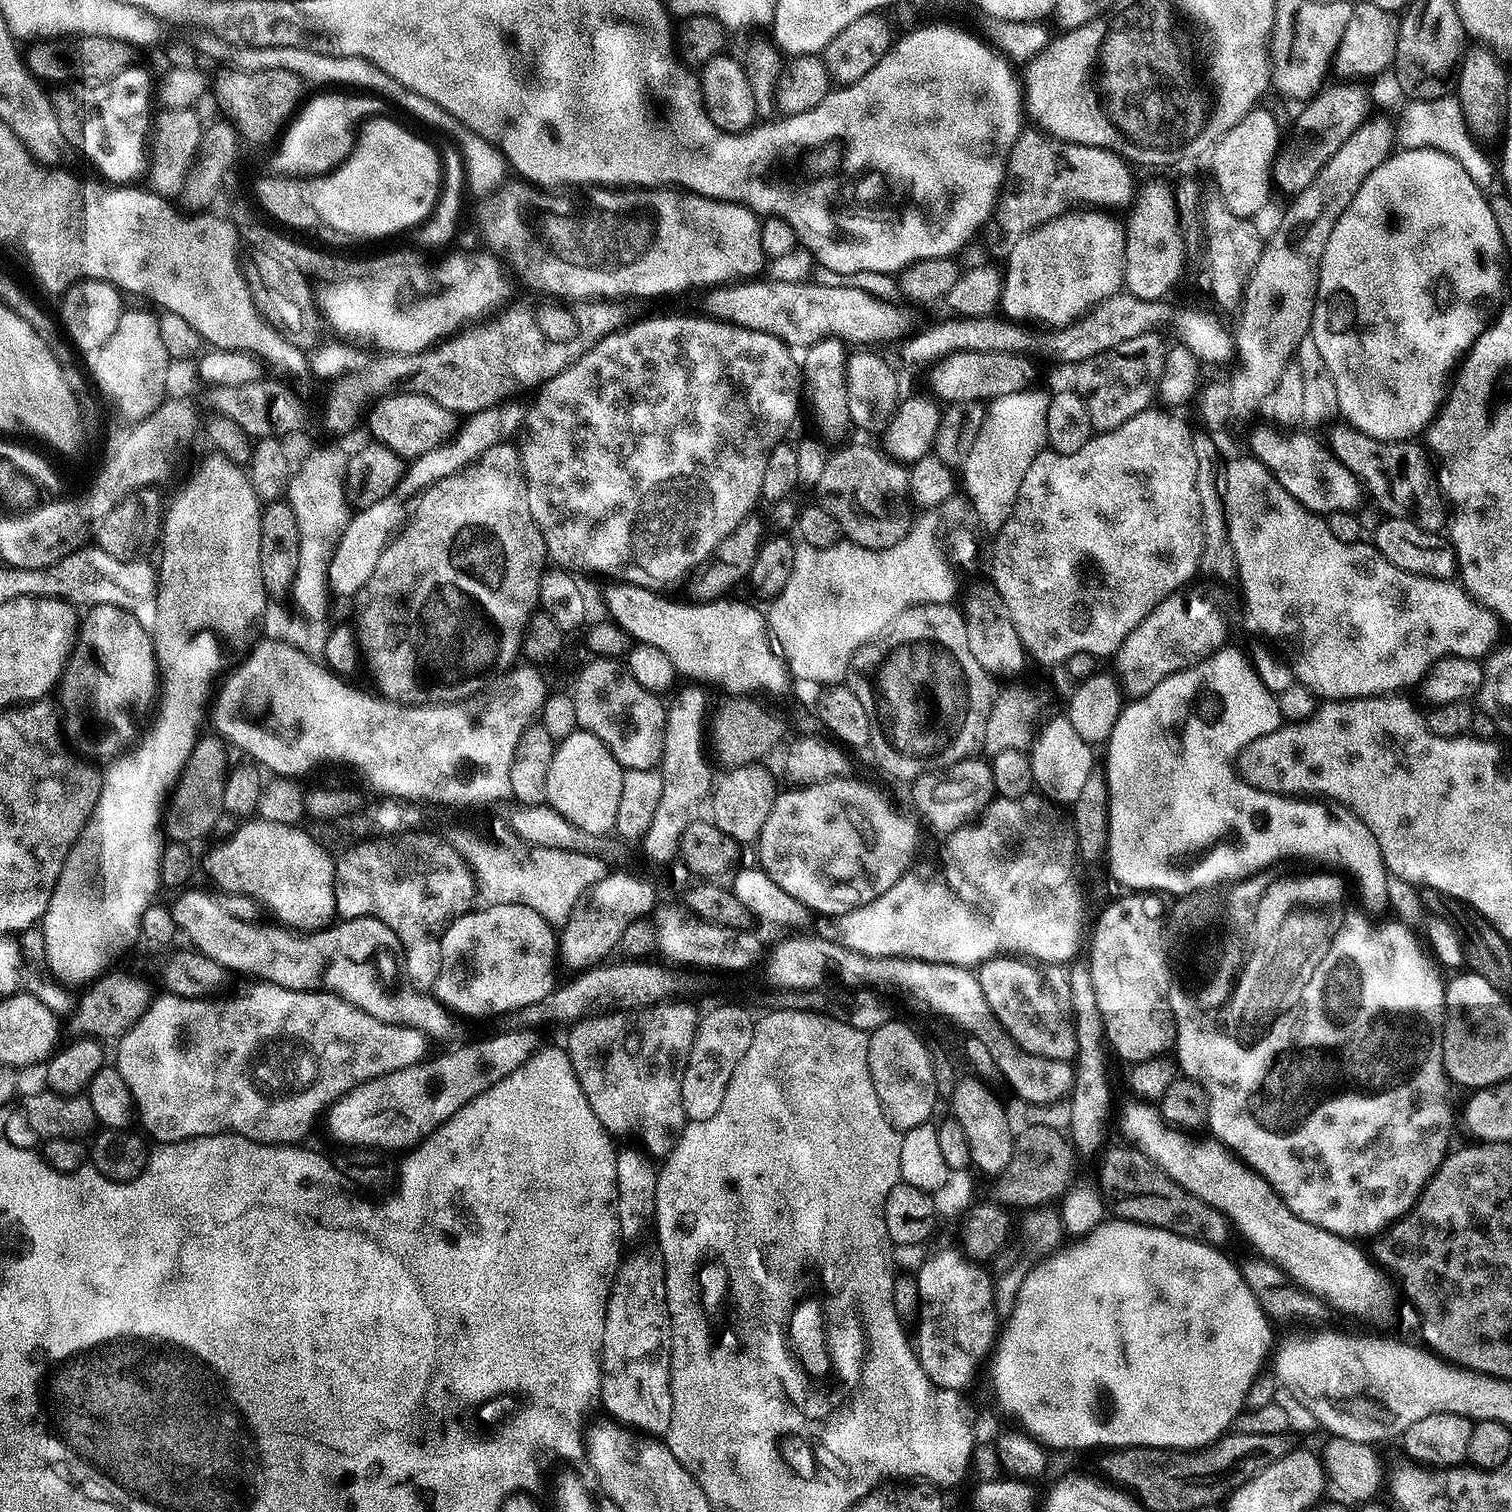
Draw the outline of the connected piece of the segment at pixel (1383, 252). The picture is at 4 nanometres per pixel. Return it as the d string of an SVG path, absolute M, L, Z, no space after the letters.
M1410 148L1393 151L1388 159L1381 162L1374 171L1358 186L1354 202L1342 210L1342 218L1334 222L1334 230L1326 241L1326 251L1322 254L1322 266L1318 274L1318 294L1312 315L1310 338L1330 369L1334 378L1334 390L1338 390L1340 416L1359 432L1370 434L1379 440L1412 440L1425 431L1436 419L1449 391L1450 381L1458 365L1472 349L1478 337L1492 323L1505 299L1504 293L1504 243L1490 214L1489 197L1473 182L1470 174L1462 170L1462 165L1454 162L1446 154L1432 148Z

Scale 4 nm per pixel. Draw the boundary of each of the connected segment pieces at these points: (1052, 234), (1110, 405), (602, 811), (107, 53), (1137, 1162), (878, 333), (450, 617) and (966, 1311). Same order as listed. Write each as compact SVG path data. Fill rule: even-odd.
M1069 210L1063 212L1058 218L1030 230L1024 236L1017 236L1011 241L1012 249L1008 252L1008 266L1003 269L1004 290L1000 295L1000 308L1003 315L1013 322L1027 322L1026 320L1037 320L1040 326L1063 326L1074 323L1080 317L1086 315L1096 304L1124 288L1124 224L1116 221L1115 215L1104 210Z
M1149 334L1130 338L1117 348L1086 358L1075 365L1074 388L1086 402L1086 410L1090 410L1090 422L1097 433L1109 432L1122 426L1122 422L1130 422L1134 414L1145 412L1157 399L1166 355L1166 344L1158 337Z
M574 731L556 744L556 753L550 762L550 774L546 774L546 794L548 795L546 803L566 822L573 824L578 830L586 830L586 834L598 834L599 836L608 836L615 829L616 819L618 818L618 801L622 799L622 778L625 769L610 754L608 747L594 734L589 732Z
M102 35L75 37L66 43L66 58L60 60L60 48L56 48L56 40L33 41L26 50L26 63L32 75L46 82L60 82L60 72L70 74L73 81L88 85L98 85L112 79L126 68L133 67L139 60L139 49L121 40L111 40ZM56 64L60 70L56 70Z
M1131 1146L1124 1148L1109 1147L1103 1153L1104 1165L1100 1168L1098 1183L1117 1217L1145 1224L1151 1228L1170 1230L1182 1238L1200 1240L1204 1244L1224 1246L1230 1233L1230 1225L1220 1212L1200 1198L1194 1198L1182 1186L1178 1186L1162 1169L1151 1164L1146 1157ZM1112 1148L1112 1149L1111 1149Z
M752 278L747 282L732 282L727 286L717 287L708 294L704 300L703 311L711 319L725 320L728 324L737 324L750 330L769 332L793 350L807 350L812 344L830 338L847 342L849 345L856 344L852 346L880 346L876 344L884 344L887 340L903 341L913 331L912 316L907 312L907 307L899 308L891 299L880 299L866 290L848 289L845 285L825 287L802 280L782 282L768 278Z
M512 442L490 446L490 450L486 450L486 454L482 454L475 464L470 464L462 471L455 472L453 476L442 478L437 484L431 484L429 488L424 489L415 504L416 513L413 516L411 513L407 523L388 541L388 545L382 550L382 558L378 558L374 566L374 574L370 574L370 582L366 582L366 586L362 586L354 597L354 631L358 656L362 664L364 660L373 682L376 683L375 691L385 699L395 700L405 706L468 702L471 701L468 700L471 696L479 697L479 692L487 684L495 685L496 676L503 677L521 659L524 631L532 621L540 602L540 579L546 567L546 553L544 539L534 522L534 514L530 514L528 483L524 477L519 447Z
M944 1248L941 1252L934 1253L921 1266L920 1272L915 1273L920 1291L920 1315L915 1325L917 1336L914 1336L914 1356L936 1387L964 1390L964 1387L975 1378L980 1363L982 1368L989 1359L998 1335L998 1317L989 1269L969 1260L961 1251L955 1251Z

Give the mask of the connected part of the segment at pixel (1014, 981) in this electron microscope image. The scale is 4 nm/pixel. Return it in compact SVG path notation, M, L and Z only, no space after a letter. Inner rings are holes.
M1001 954L979 965L976 977L997 1022L1019 1048L1042 1058L1075 1061L1076 1034L1073 1025L1069 1017L1068 1020L1064 1017L1055 994L1044 985L1039 970L1035 963L1027 959Z

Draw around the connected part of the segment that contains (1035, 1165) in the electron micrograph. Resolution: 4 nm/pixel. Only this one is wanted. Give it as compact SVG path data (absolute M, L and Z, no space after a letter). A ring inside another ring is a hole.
M1032 1124L1019 1129L1015 1137L1016 1149L1010 1158L1010 1166L995 1177L995 1203L1009 1209L1031 1210L1051 1205L1059 1201L1073 1183L1072 1160L1074 1149L1069 1137L1063 1131L1051 1128L1048 1124ZM1061 1132L1061 1133L1060 1133Z

